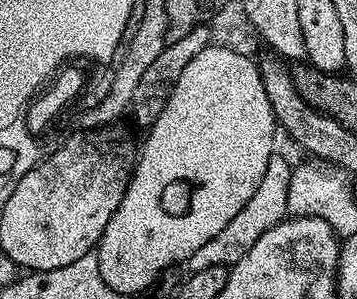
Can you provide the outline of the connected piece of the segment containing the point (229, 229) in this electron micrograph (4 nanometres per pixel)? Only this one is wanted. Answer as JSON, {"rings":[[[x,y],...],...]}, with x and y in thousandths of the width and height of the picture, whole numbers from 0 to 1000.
{"rings":[[[787,512],[762,518],[748,538],[748,569],[725,605],[725,632],[714,632],[714,645],[703,645],[703,672],[692,672],[692,686],[681,686],[681,699],[669,699],[669,712],[658,712],[658,726],[647,726],[647,739],[636,739],[630,763],[616,779],[602,779],[602,793],[591,793],[591,806],[580,806],[580,819],[569,819],[569,833],[557,833],[529,863],[527,890],[541,900],[591,886],[639,896],[644,886],[667,880],[692,846],[692,833],[703,833],[703,819],[714,819],[714,806],[725,806],[725,793],[737,793],[737,779],[748,779],[748,766],[782,753],[787,736],[810,719],[804,632],[815,619],[821,565],[824,548],[807,545]]]}

